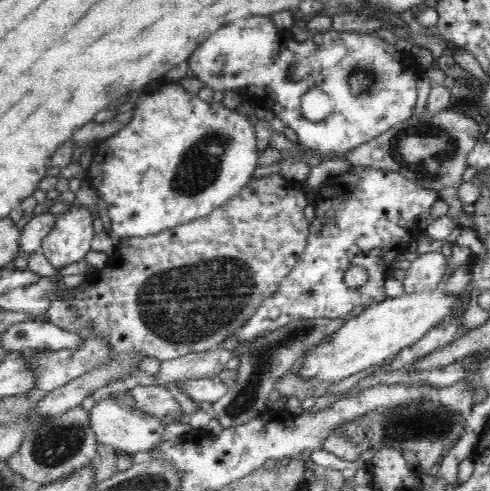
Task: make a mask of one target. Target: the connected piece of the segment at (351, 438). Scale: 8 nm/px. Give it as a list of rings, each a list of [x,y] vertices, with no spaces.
[[[430,399],[420,400],[420,402],[406,404],[406,406],[390,408],[386,412],[381,412],[381,410],[368,412],[362,418],[344,422],[324,438],[324,444],[320,446],[320,449],[332,452],[338,458],[348,460],[348,462],[354,462],[368,448],[374,448],[375,451],[382,447],[395,448],[399,451],[412,450],[421,463],[421,472],[430,475],[437,469],[450,445],[456,444],[465,433],[464,421],[464,414],[450,412],[441,403],[435,403]]]

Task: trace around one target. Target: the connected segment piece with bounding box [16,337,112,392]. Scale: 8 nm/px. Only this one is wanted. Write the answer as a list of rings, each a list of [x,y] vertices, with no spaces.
[[[96,337],[95,339],[86,340],[80,348],[62,350],[52,349],[36,349],[18,352],[16,355],[21,355],[27,362],[27,369],[35,374],[36,390],[44,390],[50,392],[55,388],[68,384],[71,380],[86,374],[104,364],[108,364],[112,360],[112,347],[106,343],[106,339]]]

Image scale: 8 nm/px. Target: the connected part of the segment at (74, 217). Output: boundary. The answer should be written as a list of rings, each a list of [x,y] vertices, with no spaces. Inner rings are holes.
[[[77,204],[64,214],[58,214],[56,224],[42,239],[40,251],[56,270],[84,259],[94,238],[93,214]]]

